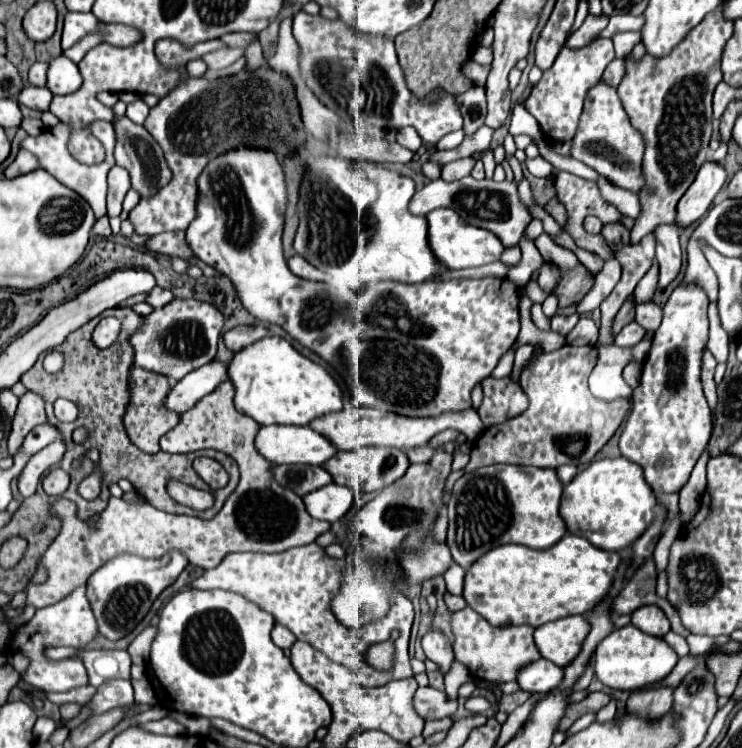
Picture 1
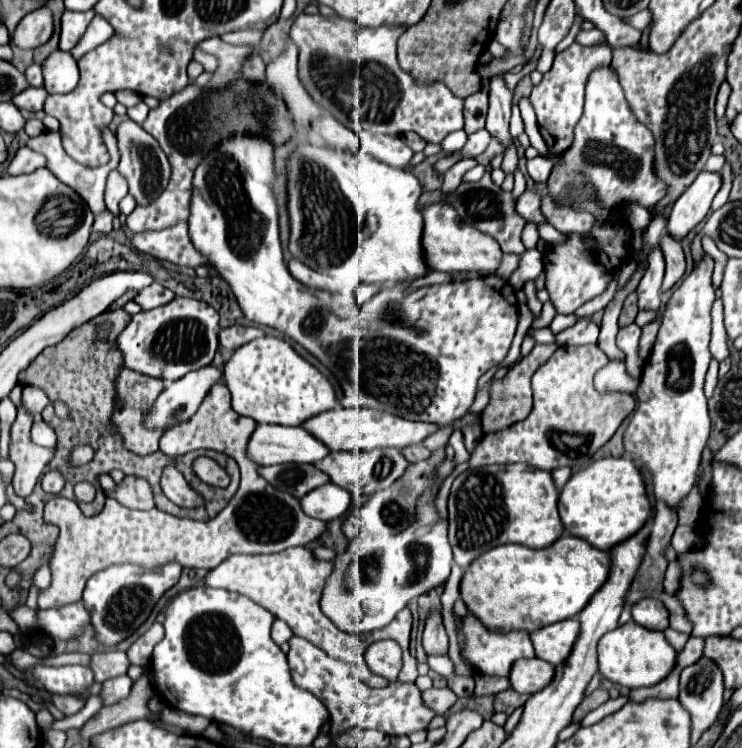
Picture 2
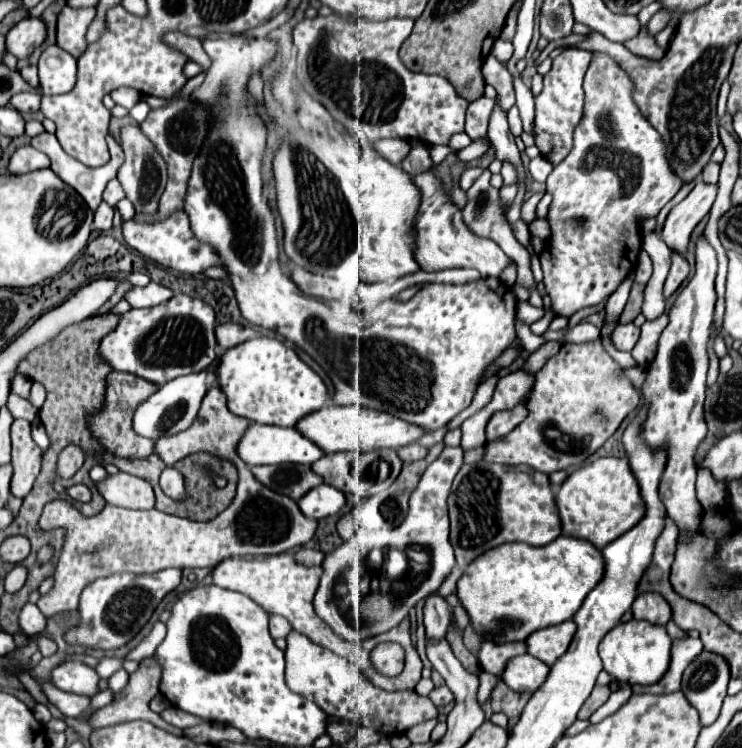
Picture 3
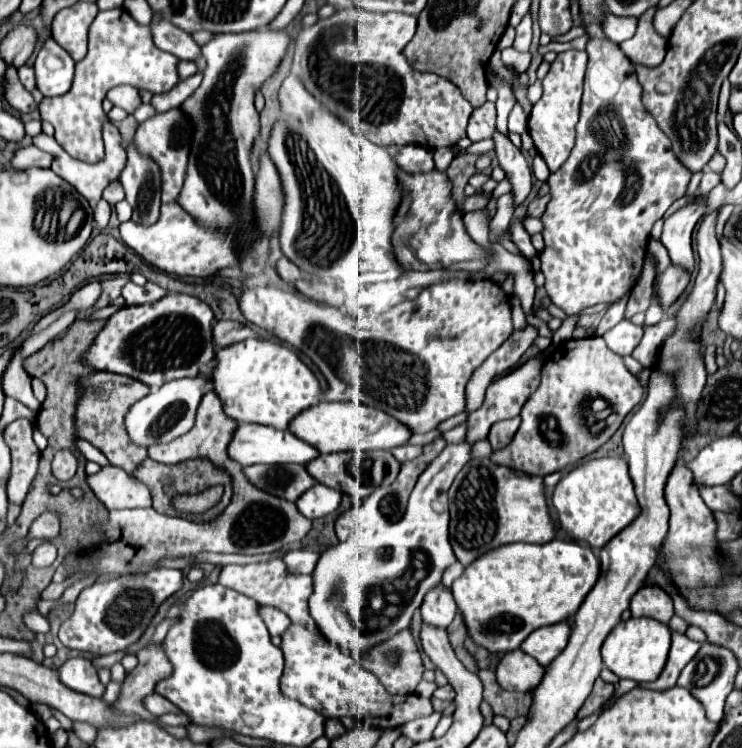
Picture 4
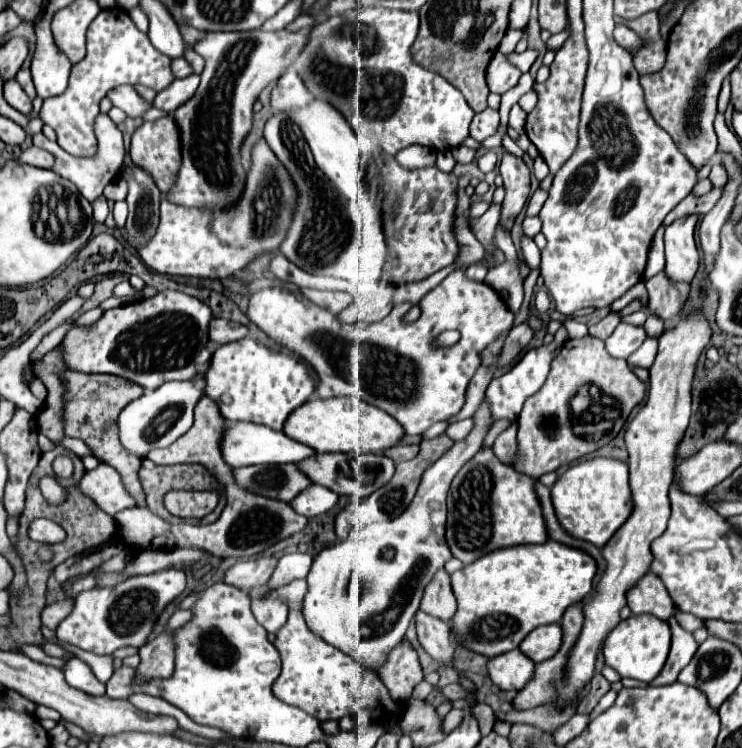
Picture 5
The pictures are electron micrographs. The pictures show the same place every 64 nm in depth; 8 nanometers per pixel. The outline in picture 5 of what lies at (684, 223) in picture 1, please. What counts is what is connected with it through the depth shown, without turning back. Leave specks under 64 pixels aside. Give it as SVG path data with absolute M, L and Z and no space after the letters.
M686 216L676 220L666 228L664 242L666 242L666 266L664 274L670 282L692 282L700 258L698 248L694 242L694 226L698 216Z

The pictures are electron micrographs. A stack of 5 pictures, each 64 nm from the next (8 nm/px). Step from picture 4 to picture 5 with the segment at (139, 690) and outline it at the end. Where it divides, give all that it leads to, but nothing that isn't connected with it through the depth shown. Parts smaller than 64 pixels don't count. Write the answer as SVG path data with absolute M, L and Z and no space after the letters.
M166 630L140 648L140 678L168 678L174 672L174 632Z

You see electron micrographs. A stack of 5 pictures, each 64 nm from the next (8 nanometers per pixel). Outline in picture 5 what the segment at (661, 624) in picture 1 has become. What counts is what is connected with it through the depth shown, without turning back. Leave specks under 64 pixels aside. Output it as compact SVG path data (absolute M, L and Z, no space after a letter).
M654 572L642 576L626 592L626 602L634 614L654 614L660 620L668 620L668 616L672 616L674 612L668 590L660 576L656 576Z

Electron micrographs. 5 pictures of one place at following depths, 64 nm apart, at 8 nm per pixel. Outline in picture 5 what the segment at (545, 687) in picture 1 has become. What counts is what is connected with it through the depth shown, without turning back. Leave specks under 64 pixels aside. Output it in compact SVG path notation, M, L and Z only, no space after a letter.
M518 648L488 660L488 676L500 690L520 690L532 678L534 662Z

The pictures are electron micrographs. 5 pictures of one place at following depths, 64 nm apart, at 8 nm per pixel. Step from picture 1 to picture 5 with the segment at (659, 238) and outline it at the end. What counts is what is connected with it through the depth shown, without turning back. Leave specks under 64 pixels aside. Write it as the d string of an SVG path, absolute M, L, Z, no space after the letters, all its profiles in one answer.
M662 272L650 278L646 282L646 288L650 294L650 304L648 304L650 314L662 318L664 322L672 322L682 312L690 294L688 284L668 284Z

